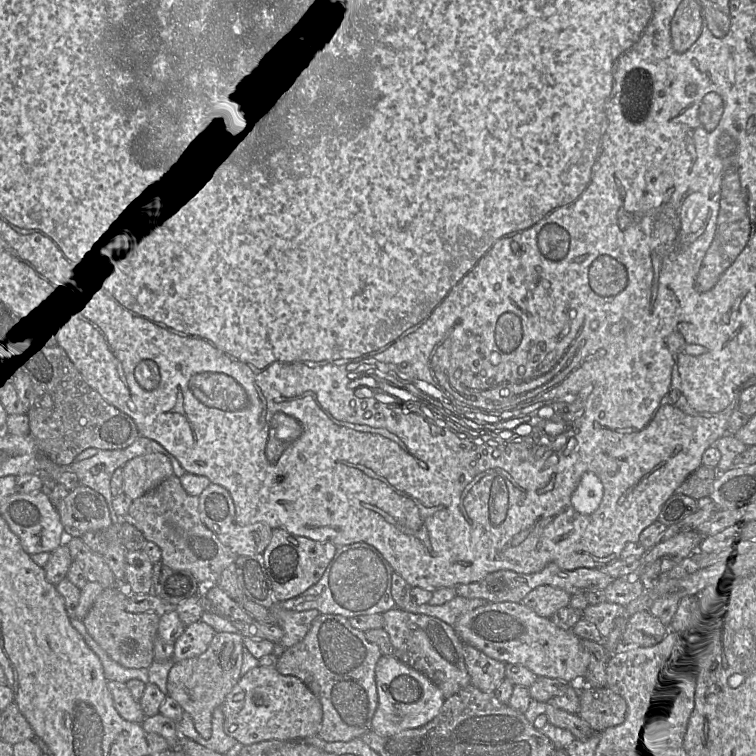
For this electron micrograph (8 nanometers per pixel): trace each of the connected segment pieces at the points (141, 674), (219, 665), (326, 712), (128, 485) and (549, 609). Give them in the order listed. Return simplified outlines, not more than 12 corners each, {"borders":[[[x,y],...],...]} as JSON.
{"borders":[[[82,620],[72,626],[99,657],[107,681],[149,682],[148,669],[125,668],[90,636]],[[244,638],[176,662],[168,695],[204,739],[241,678]],[[320,614],[276,669],[320,700],[317,736],[371,730],[381,656],[346,617]],[[158,452],[131,459],[122,470],[132,500],[174,474]],[[540,585],[521,601],[537,615],[550,618],[570,605],[571,595]]]}

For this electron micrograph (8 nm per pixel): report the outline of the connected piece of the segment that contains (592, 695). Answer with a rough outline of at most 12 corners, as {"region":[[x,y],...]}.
{"region":[[582,686],[578,715],[595,732],[626,719],[625,699]]}

